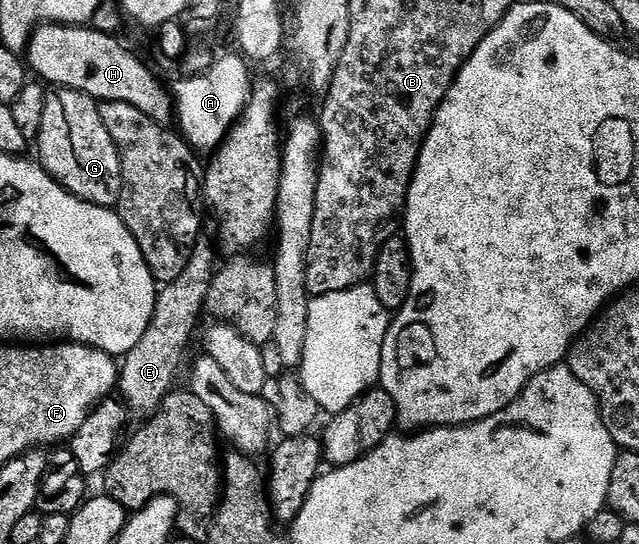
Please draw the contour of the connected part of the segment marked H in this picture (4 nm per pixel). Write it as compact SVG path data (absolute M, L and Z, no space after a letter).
M44 23L31 35L31 42L25 50L25 60L30 72L35 73L40 82L51 87L60 89L72 89L81 91L100 103L105 101L116 101L117 103L129 103L129 107L137 107L141 115L149 115L158 125L167 125L170 117L173 117L173 97L157 78L151 74L151 69L135 53L130 53L125 46L119 42L118 36L102 33L94 27L81 25L56 25Z

